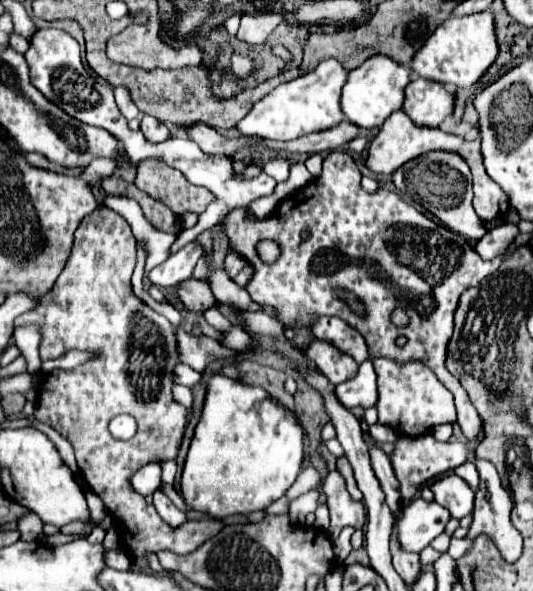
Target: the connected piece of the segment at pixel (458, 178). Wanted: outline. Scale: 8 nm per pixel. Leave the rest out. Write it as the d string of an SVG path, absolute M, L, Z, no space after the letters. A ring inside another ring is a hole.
M430 151L408 163L404 163L394 175L394 185L400 193L420 203L432 215L436 215L444 227L460 233L466 239L480 239L486 233L484 221L472 207L472 175L462 155L454 151Z

